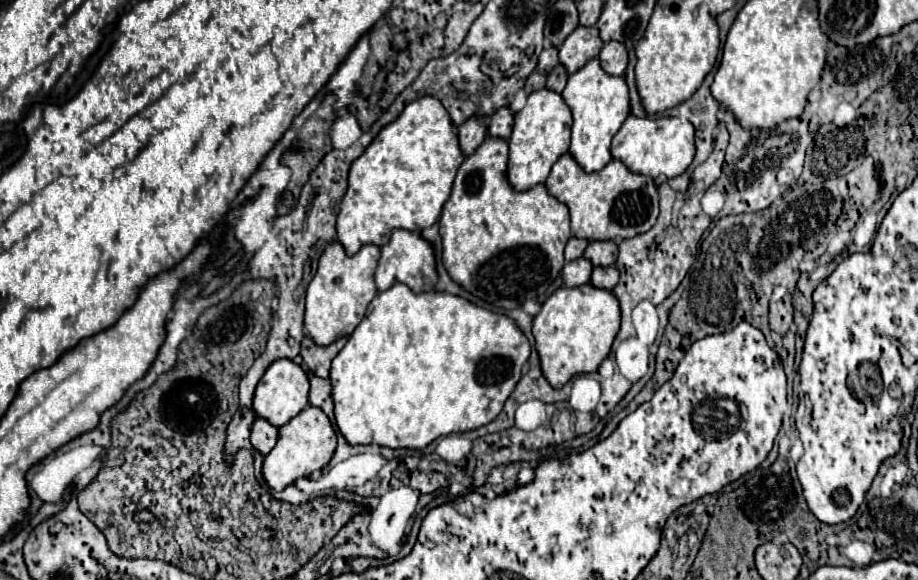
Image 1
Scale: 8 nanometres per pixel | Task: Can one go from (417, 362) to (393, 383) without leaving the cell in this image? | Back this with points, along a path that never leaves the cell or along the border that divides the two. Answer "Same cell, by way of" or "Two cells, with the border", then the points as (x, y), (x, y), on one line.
Same cell, by way of (411, 376)

